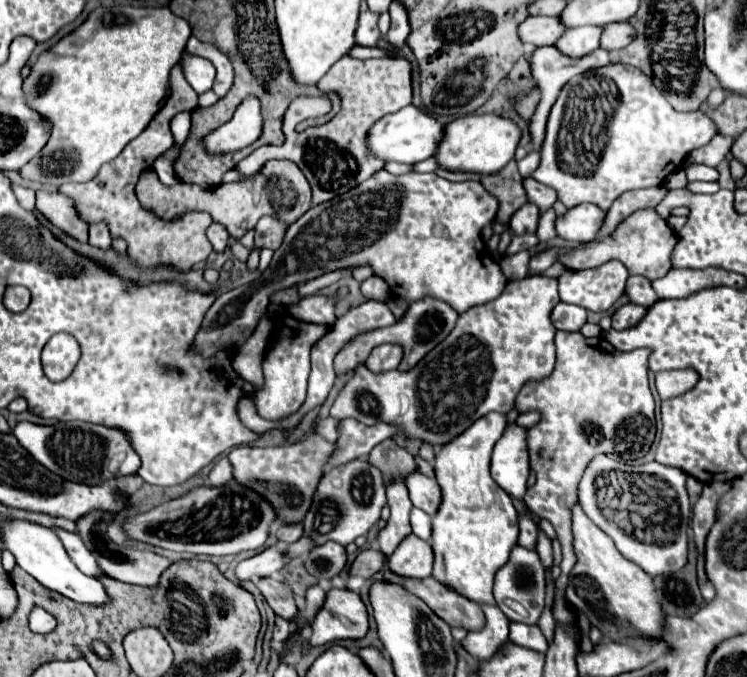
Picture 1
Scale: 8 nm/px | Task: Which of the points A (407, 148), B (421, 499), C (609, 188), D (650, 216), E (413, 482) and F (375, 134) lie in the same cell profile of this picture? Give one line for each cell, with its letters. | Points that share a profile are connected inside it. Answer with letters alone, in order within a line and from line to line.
A F
B E
C
D

